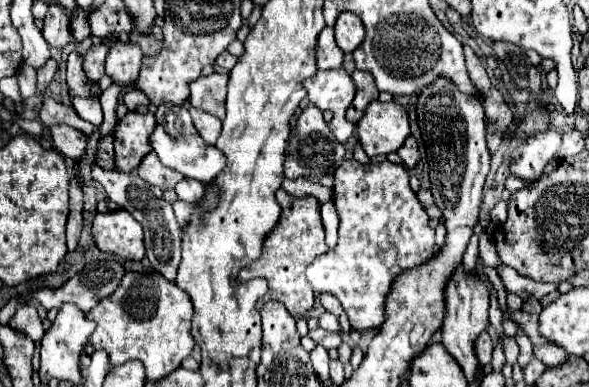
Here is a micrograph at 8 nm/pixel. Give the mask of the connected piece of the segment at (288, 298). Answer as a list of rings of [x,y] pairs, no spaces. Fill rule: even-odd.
[[[279,190],[277,192],[277,202],[281,206],[281,216],[277,226],[265,236],[265,244],[261,250],[261,256],[245,266],[239,272],[239,280],[247,282],[251,278],[265,278],[269,282],[269,294],[257,302],[261,308],[269,300],[281,302],[291,316],[305,316],[305,312],[311,310],[315,298],[313,298],[313,288],[307,282],[305,268],[321,254],[327,252],[325,244],[325,232],[323,232],[323,222],[321,222],[321,212],[319,212],[319,202],[313,196],[305,198],[293,198],[291,194]]]

